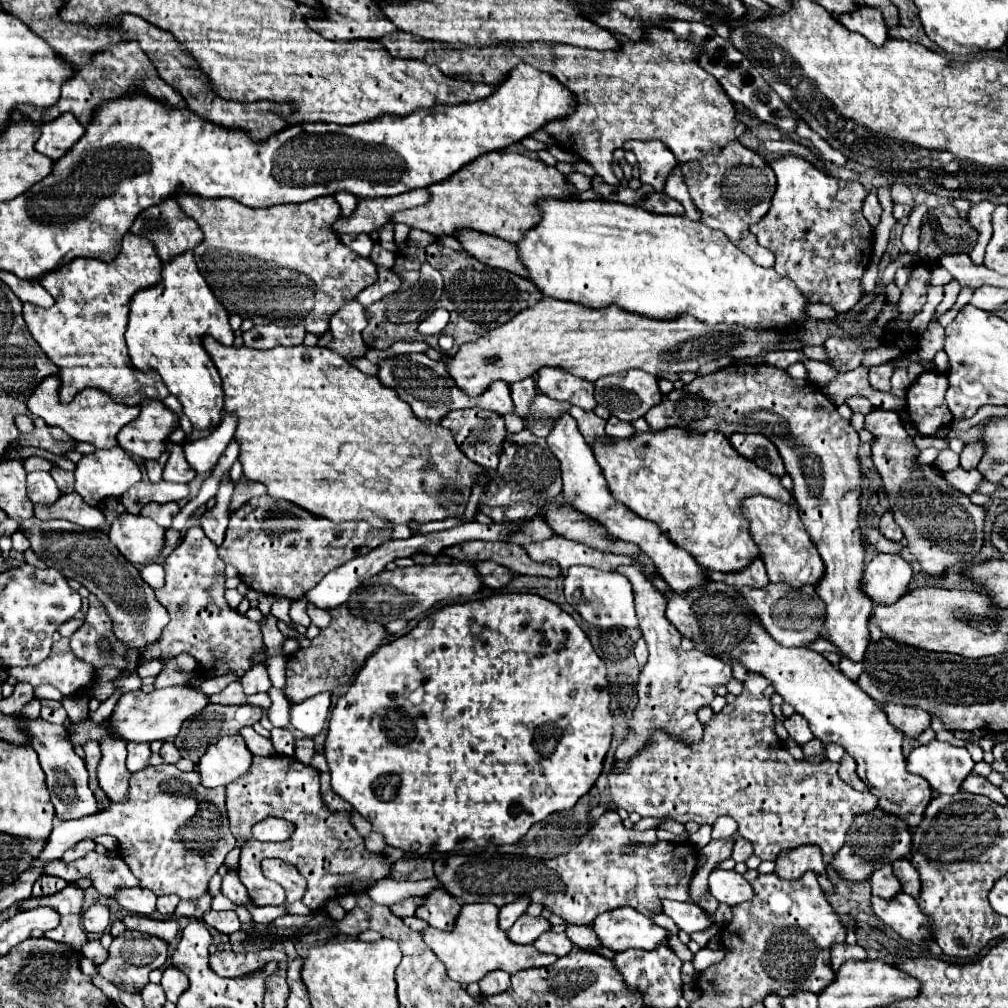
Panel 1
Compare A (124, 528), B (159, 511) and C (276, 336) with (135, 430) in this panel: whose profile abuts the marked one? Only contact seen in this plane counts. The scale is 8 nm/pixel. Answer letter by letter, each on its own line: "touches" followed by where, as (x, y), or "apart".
A: apart
B: apart
C: apart

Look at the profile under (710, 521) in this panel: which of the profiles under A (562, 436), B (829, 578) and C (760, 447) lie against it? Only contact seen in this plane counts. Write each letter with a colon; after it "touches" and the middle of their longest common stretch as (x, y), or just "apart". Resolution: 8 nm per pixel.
A: touches (639, 515)
B: touches (691, 431)
C: touches (751, 461)

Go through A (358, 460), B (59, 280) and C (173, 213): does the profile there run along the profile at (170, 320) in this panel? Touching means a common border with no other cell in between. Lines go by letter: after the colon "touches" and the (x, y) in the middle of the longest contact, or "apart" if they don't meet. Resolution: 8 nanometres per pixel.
A: touches (215, 365)
B: touches (126, 328)
C: touches (176, 254)

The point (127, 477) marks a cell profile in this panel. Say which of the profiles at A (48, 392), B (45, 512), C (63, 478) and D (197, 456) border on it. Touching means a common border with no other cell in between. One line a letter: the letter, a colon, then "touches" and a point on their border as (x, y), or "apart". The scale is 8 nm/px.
A: touches (106, 448)
B: touches (84, 500)
C: touches (74, 480)
D: apart

